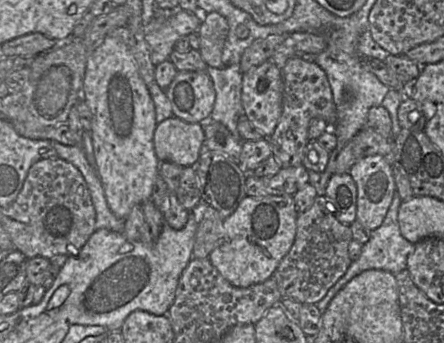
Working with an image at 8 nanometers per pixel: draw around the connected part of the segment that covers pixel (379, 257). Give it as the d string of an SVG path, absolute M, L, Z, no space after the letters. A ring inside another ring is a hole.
M396 191L383 223L380 227L371 232L370 239L362 246L359 258L351 262L345 274L328 290L324 298L315 304L321 314L326 311L330 301L343 288L343 286L363 271L379 269L397 274L407 268L407 258L413 251L414 244L406 240L400 232L398 212L401 203L401 197Z

